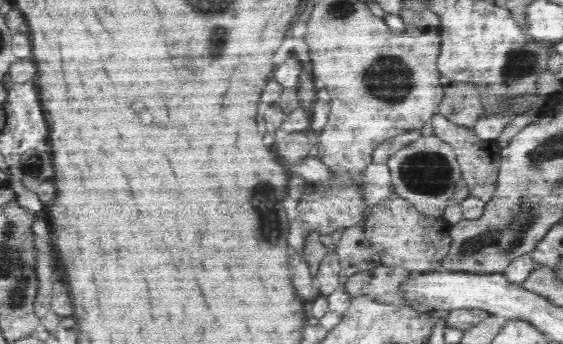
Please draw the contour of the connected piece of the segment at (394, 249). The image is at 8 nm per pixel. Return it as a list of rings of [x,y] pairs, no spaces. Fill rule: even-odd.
[[[395,191],[385,201],[373,206],[362,227],[365,237],[376,249],[382,265],[404,267],[411,274],[444,270],[441,258],[447,255],[451,245],[451,224],[445,218],[425,217]]]

